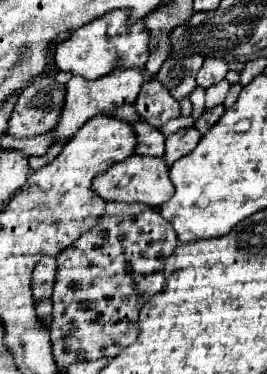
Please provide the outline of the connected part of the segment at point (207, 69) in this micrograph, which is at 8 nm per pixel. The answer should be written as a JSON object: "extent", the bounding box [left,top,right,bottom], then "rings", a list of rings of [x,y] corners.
{"extent":[196,58,228,88],"rings":[[[206,58],[200,72],[196,74],[196,82],[202,88],[210,88],[212,84],[218,84],[220,80],[226,78],[228,64],[222,58]]]}

